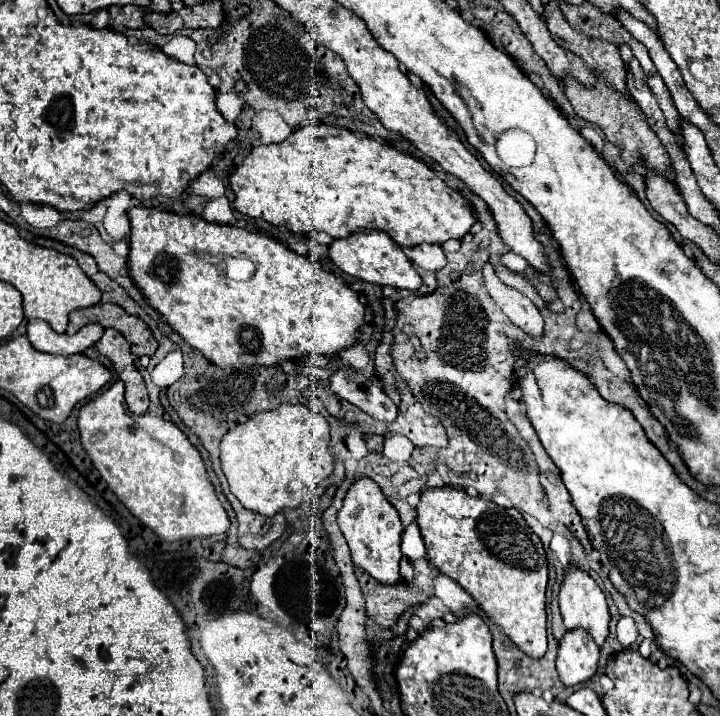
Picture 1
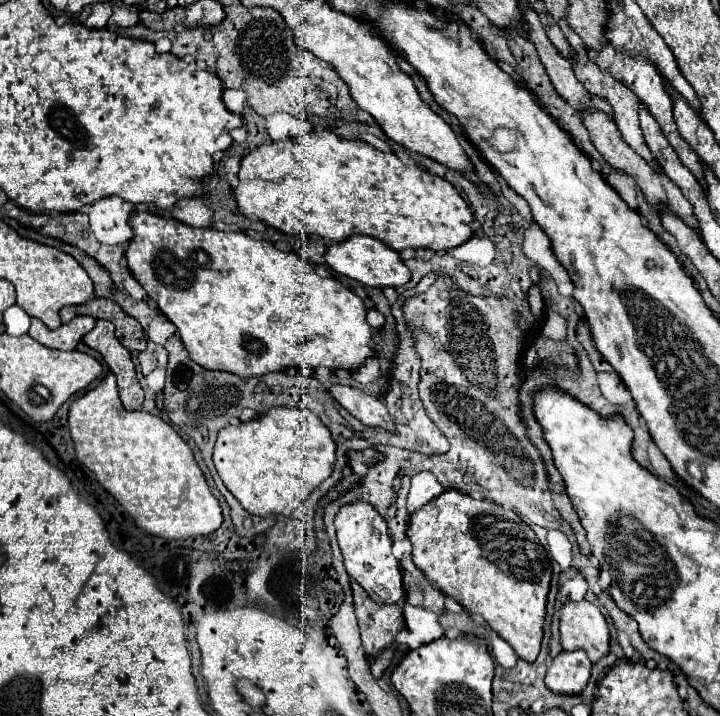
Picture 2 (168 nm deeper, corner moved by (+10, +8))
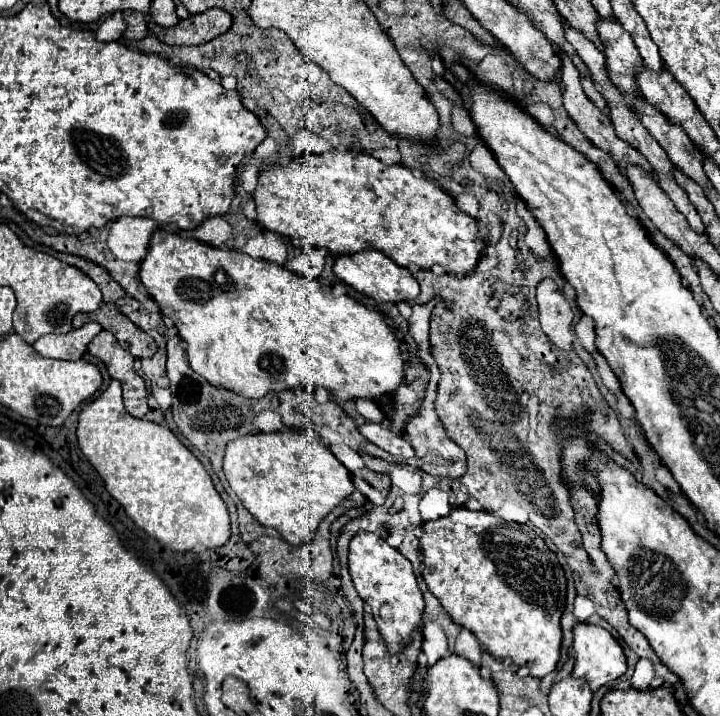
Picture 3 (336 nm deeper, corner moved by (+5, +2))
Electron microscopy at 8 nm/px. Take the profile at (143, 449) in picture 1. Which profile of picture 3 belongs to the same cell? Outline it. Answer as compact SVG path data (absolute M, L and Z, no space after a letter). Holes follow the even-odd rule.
M111 380L105 392L79 412L77 440L85 458L103 478L107 492L151 538L175 552L197 546L217 548L231 536L229 512L203 464L165 426L133 418L121 400L121 384Z

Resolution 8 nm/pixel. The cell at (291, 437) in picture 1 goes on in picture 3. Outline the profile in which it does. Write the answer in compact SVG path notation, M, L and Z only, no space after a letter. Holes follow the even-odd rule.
M291 428L291 430L281 430L281 432L271 432L271 434L257 432L257 434L247 434L245 438L237 438L229 442L229 446L225 448L223 472L231 490L239 496L243 506L263 526L279 530L279 534L291 546L307 544L311 536L317 532L321 518L353 492L349 470L335 458L329 446L325 446L319 440L319 436L307 428Z

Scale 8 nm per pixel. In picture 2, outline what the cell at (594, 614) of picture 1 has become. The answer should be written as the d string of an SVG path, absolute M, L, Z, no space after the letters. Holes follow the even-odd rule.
M588 600L566 602L560 610L560 634L564 650L584 650L592 664L610 652L610 630L596 604Z

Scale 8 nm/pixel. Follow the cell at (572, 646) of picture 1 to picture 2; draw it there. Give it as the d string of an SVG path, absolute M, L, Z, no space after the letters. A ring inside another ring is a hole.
M560 652L546 674L546 686L554 694L576 696L590 680L588 656L584 652Z

